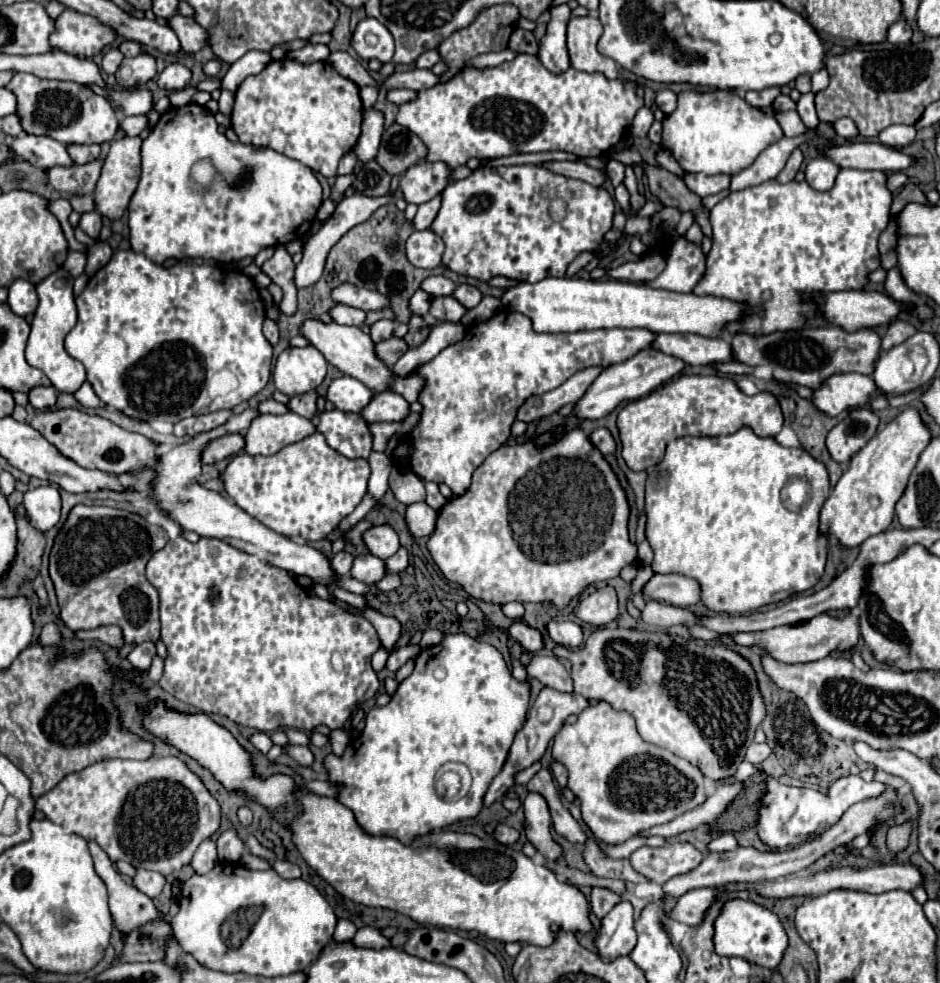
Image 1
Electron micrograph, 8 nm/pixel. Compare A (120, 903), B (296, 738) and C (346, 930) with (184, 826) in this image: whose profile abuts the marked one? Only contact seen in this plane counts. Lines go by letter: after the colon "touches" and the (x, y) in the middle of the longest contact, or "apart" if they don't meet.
A: touches (102, 849)
B: apart
C: apart

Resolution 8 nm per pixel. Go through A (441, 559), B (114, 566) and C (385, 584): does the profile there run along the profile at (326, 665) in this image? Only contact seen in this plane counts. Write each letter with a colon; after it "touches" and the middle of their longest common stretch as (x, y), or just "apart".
A: apart
B: touches (155, 587)
C: apart

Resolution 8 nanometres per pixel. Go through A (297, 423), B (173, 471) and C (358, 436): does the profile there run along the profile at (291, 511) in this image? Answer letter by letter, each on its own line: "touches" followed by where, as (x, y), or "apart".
A: touches (281, 448)
B: touches (263, 523)
C: touches (338, 451)

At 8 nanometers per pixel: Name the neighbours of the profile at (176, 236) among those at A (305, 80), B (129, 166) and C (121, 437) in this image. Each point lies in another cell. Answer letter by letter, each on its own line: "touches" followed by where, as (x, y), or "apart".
A: touches (279, 153)
B: touches (139, 176)
C: apart

